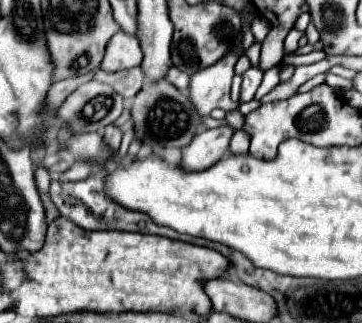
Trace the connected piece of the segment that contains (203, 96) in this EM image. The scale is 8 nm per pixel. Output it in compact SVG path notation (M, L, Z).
M229 52L225 58L209 66L207 70L199 70L191 76L189 82L189 100L193 102L197 114L201 118L209 116L213 108L223 108L225 112L235 110L239 104L235 104L229 98L229 88L233 80L233 66L237 62L239 54Z

